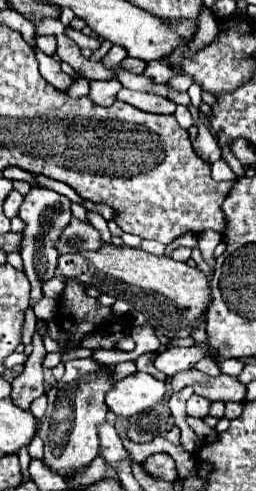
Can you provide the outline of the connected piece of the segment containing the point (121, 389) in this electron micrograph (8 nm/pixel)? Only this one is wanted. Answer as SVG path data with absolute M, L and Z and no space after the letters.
M132 373L118 381L118 387L106 395L106 405L118 417L130 419L136 413L152 409L164 401L166 387L148 373Z

